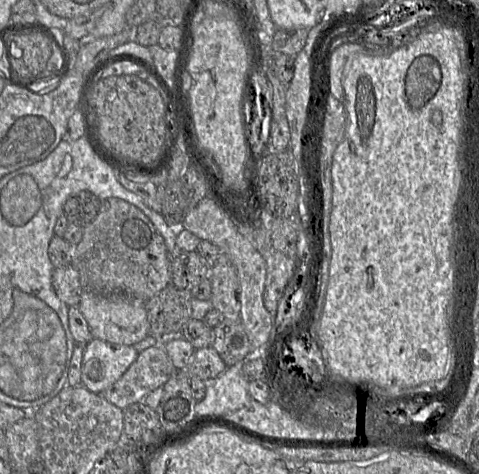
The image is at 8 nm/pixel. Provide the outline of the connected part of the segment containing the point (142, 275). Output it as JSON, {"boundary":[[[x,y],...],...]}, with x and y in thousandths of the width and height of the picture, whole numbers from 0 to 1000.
{"boundary":[[[248,418],[211,426],[200,458],[173,479],[171,504],[154,521],[148,561],[165,578],[173,614],[307,635],[357,597],[359,540],[351,536],[344,506],[284,435]]]}

